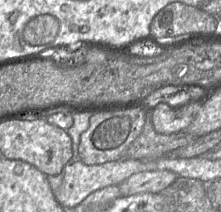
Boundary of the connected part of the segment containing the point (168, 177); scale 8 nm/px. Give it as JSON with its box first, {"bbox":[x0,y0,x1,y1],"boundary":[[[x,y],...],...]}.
{"bbox":[120,170,178,196],"boundary":[[[167,170],[145,171],[131,175],[120,183],[121,196],[132,196],[142,193],[161,193],[171,185],[178,175]]]}

